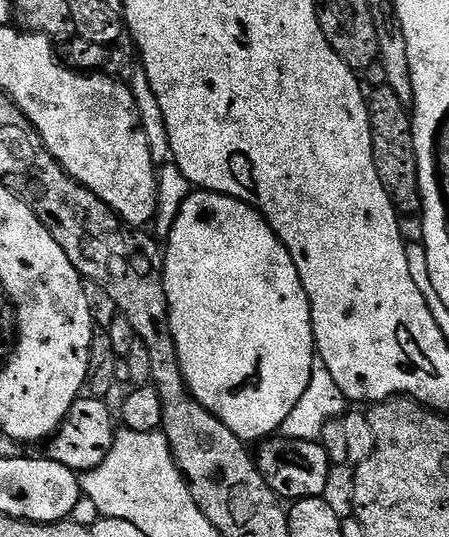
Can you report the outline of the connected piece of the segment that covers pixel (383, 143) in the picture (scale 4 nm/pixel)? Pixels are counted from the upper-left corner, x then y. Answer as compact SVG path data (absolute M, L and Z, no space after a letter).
M375 87L369 93L370 125L374 143L374 161L384 182L384 190L394 203L394 209L402 216L417 216L422 211L422 191L418 177L418 162L414 154L414 125L408 105L400 102L387 87Z

